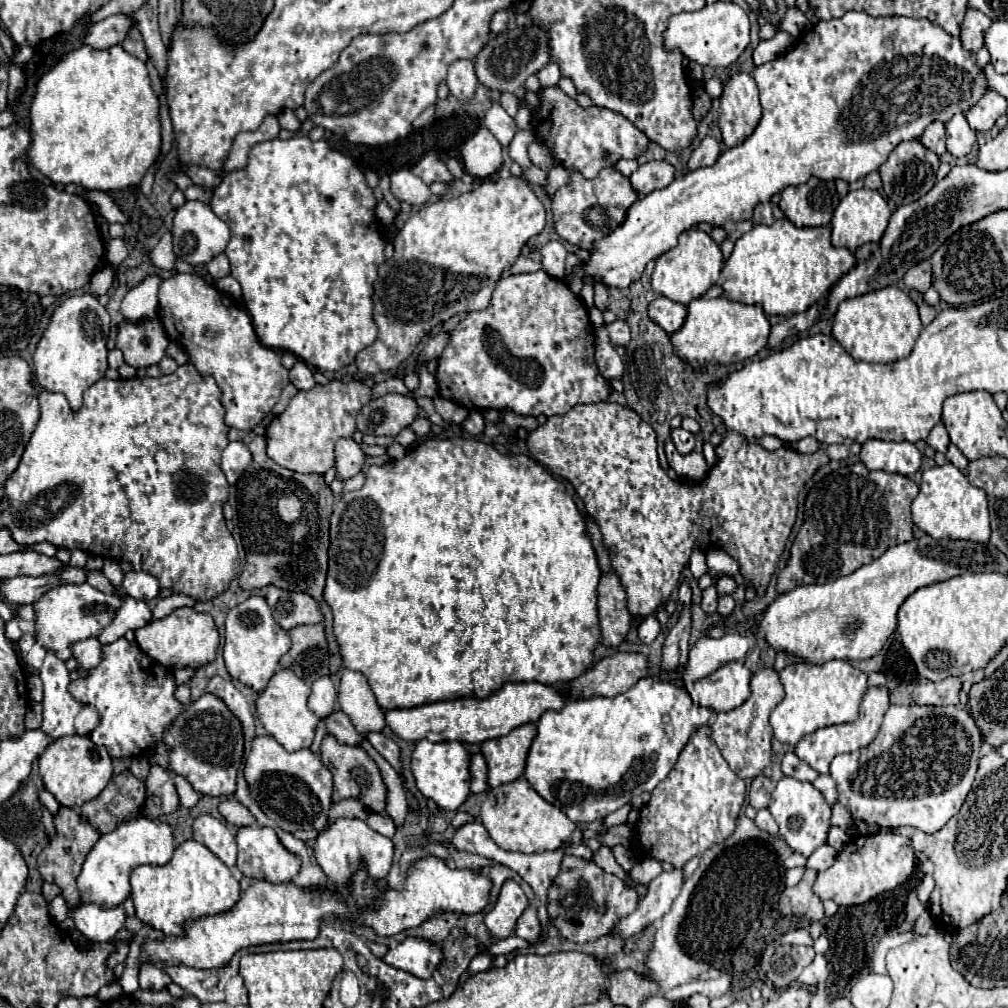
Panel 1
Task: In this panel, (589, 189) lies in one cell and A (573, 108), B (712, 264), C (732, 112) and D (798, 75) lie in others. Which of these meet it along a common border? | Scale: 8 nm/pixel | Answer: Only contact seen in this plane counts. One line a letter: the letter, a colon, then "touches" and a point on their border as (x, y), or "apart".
A: touches (595, 176)
B: apart
C: apart
D: touches (614, 227)

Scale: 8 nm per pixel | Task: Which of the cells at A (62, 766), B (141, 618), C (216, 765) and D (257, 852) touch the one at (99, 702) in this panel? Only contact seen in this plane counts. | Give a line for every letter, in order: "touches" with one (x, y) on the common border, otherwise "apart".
A: touches (100, 746)
B: touches (113, 640)
C: touches (172, 723)
D: apart

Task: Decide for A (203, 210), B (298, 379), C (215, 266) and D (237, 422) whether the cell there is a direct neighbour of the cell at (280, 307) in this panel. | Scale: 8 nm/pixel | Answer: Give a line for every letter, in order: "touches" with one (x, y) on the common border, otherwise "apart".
A: touches (224, 222)
B: touches (306, 363)
C: touches (228, 262)
D: touches (257, 336)

